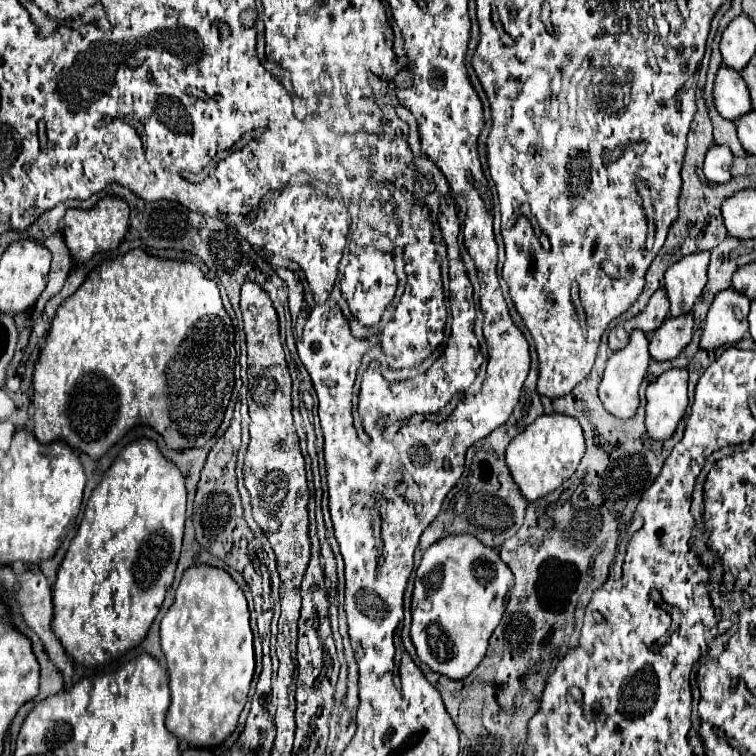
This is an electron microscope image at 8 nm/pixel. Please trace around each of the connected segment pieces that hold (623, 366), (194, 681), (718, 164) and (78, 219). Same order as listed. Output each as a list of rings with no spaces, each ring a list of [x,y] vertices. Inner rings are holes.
[[[633,331],[631,333],[631,341],[625,349],[613,353],[609,359],[607,359],[607,365],[605,365],[605,371],[603,371],[603,377],[601,377],[601,383],[599,383],[599,397],[603,401],[603,407],[619,417],[619,419],[629,419],[635,415],[637,407],[639,407],[639,385],[641,381],[645,379],[647,375],[647,365],[649,365],[649,349],[647,349],[647,337],[643,331]]]
[[[193,565],[183,573],[171,609],[161,619],[171,705],[167,729],[193,747],[217,747],[237,727],[255,671],[249,609],[243,591],[225,569]]]
[[[713,145],[705,155],[705,177],[713,183],[727,183],[731,179],[733,153],[727,145]]]
[[[103,197],[93,209],[67,209],[63,217],[63,241],[77,263],[87,263],[95,253],[119,247],[129,227],[129,207],[119,197]]]

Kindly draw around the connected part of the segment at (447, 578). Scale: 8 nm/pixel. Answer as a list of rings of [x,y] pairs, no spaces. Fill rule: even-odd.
[[[449,535],[437,543],[433,543],[421,559],[415,575],[415,589],[413,589],[413,625],[411,625],[411,639],[417,649],[419,659],[429,665],[433,671],[449,677],[449,679],[463,679],[467,677],[485,657],[487,641],[493,629],[499,625],[505,605],[507,593],[513,585],[513,573],[501,561],[499,553],[485,547],[479,539],[471,535]]]

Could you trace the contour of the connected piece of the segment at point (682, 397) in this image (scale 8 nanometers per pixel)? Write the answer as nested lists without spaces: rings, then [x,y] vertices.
[[[669,369],[647,387],[645,427],[651,439],[669,439],[687,409],[687,371]]]

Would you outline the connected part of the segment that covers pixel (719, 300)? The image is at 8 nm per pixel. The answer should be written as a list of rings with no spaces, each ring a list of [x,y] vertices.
[[[733,287],[715,295],[701,335],[701,349],[717,349],[725,343],[737,343],[749,329],[749,299]]]

